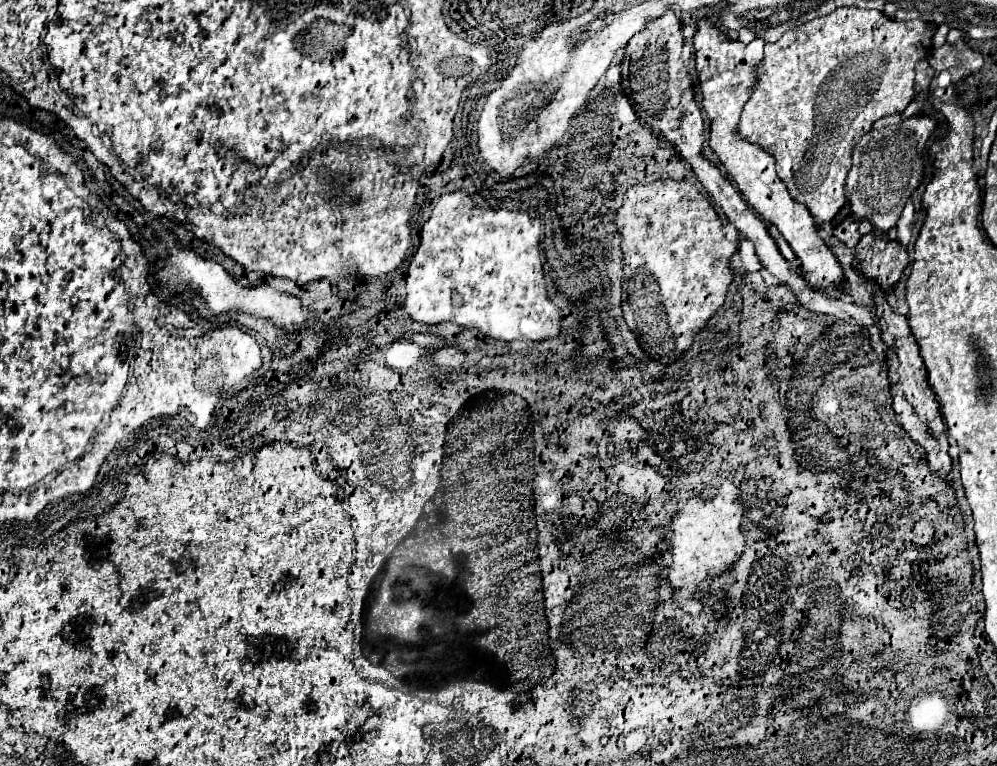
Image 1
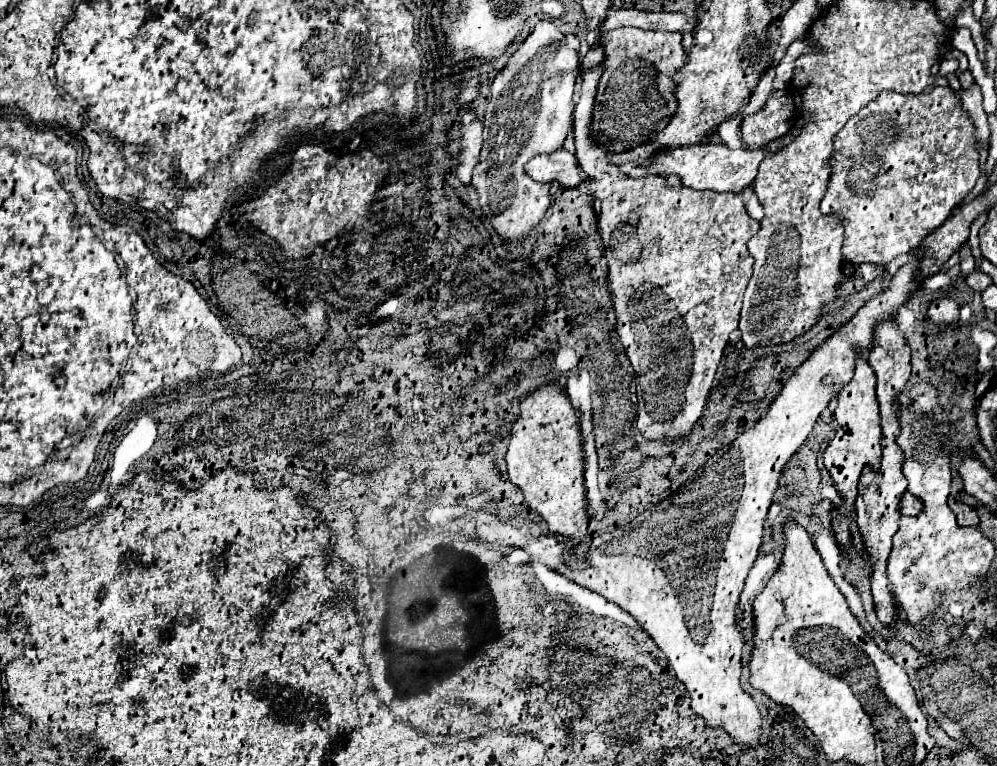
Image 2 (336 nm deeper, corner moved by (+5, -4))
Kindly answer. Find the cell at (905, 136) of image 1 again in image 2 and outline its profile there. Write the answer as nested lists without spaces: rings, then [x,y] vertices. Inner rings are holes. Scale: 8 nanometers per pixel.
[[[935,86],[929,94],[897,94],[897,92],[881,92],[871,104],[867,104],[859,114],[851,116],[851,120],[835,134],[833,140],[833,152],[831,152],[831,176],[829,176],[829,186],[825,192],[825,198],[821,202],[821,212],[823,214],[833,214],[839,218],[839,224],[845,228],[845,240],[843,240],[843,256],[847,262],[851,264],[879,264],[879,266],[887,266],[895,256],[899,254],[909,254],[915,246],[919,246],[921,238],[927,236],[929,232],[933,232],[939,224],[943,224],[947,220],[947,216],[951,214],[951,210],[963,202],[963,198],[973,190],[981,168],[979,168],[979,154],[975,154],[977,150],[973,148],[973,140],[975,140],[975,126],[969,120],[967,114],[963,114],[961,110],[961,100],[953,94],[951,88],[941,88]],[[865,140],[885,140],[879,146],[871,146]]]

